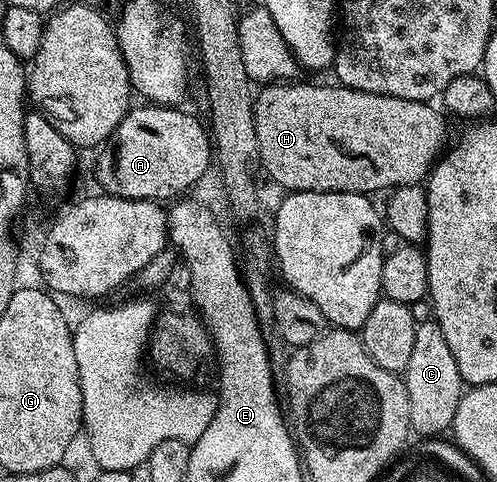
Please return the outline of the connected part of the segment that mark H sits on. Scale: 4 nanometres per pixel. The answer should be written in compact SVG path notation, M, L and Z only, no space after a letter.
M299 81L267 84L255 95L254 126L260 167L286 191L341 191L370 195L379 190L390 192L397 186L417 186L430 174L448 145L447 122L434 110L431 102L361 92L342 84L314 86L311 82Z

